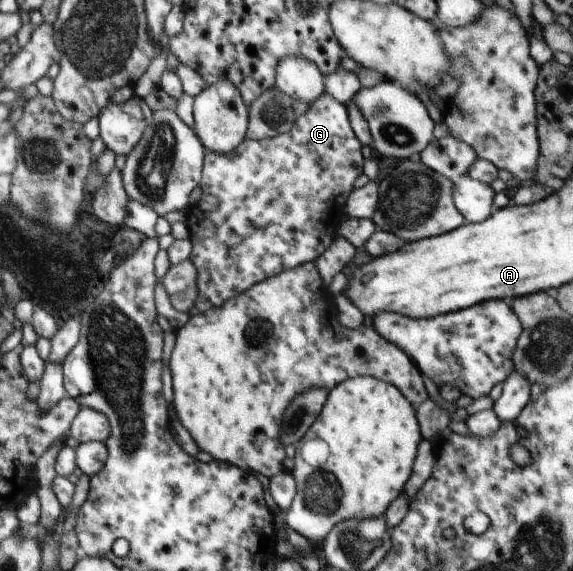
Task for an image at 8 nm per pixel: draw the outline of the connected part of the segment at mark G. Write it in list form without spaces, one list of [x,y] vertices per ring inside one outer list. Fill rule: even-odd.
[[[328,93],[319,96],[310,106],[306,113],[294,121],[292,128],[287,133],[276,135],[272,138],[262,140],[252,140],[245,138],[240,146],[237,146],[228,154],[206,154],[203,158],[203,171],[201,174],[202,189],[201,199],[197,206],[186,208],[186,222],[189,228],[189,239],[192,243],[190,260],[196,267],[199,288],[201,296],[196,297],[195,303],[190,310],[189,315],[202,314],[210,309],[222,306],[230,298],[234,298],[237,294],[243,293],[246,288],[250,288],[256,282],[262,282],[264,278],[270,278],[293,268],[302,266],[304,263],[315,262],[315,260],[330,248],[336,236],[341,223],[346,219],[345,202],[348,195],[355,188],[355,180],[363,173],[362,156],[363,144],[356,138],[352,130],[347,106],[339,103],[335,98],[332,98]]]

